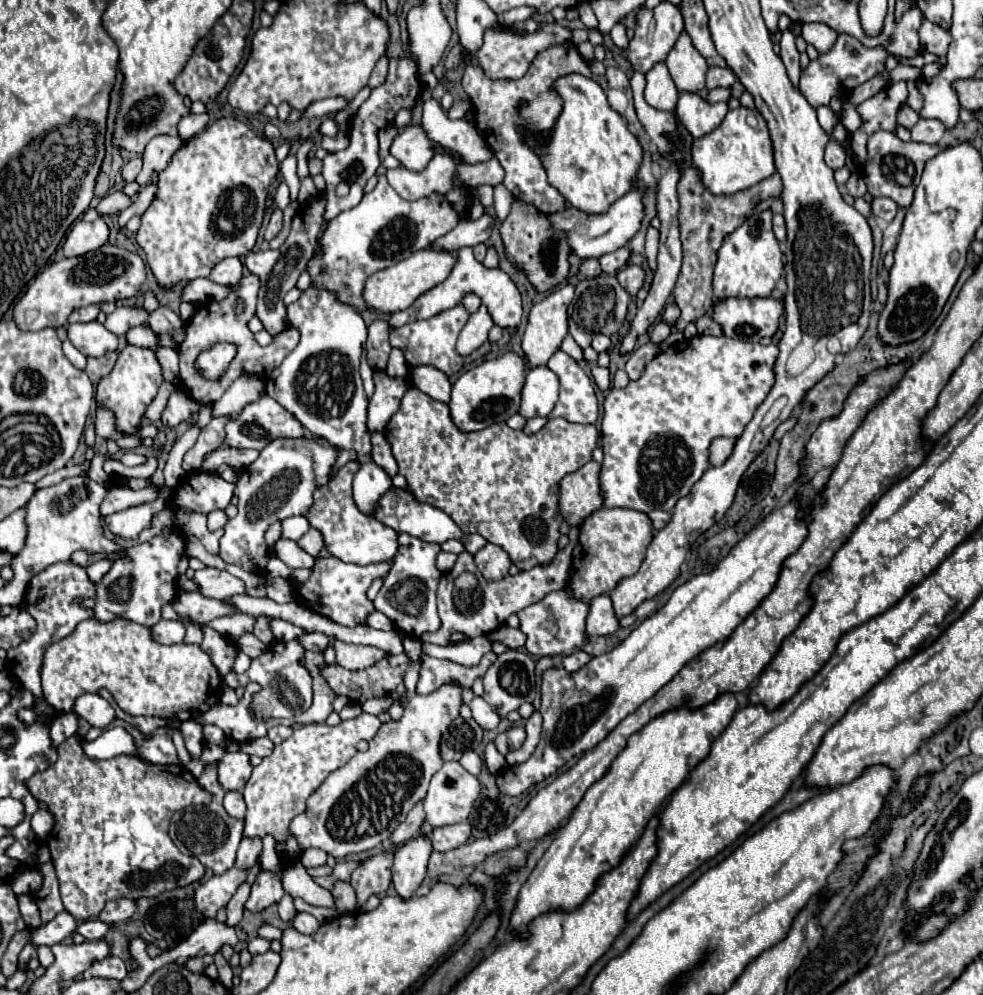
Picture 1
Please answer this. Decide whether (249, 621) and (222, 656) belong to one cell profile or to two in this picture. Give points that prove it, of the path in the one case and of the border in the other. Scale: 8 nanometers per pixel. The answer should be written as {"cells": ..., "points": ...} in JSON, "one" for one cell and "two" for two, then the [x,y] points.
{"cells":"two","points":[[207,625],[218,630],[223,636],[239,642]]}

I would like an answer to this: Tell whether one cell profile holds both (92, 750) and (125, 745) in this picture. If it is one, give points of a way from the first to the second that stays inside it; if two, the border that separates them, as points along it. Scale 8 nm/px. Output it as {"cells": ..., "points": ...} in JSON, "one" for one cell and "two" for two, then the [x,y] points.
{"cells":"one","points":[[109,744]]}

